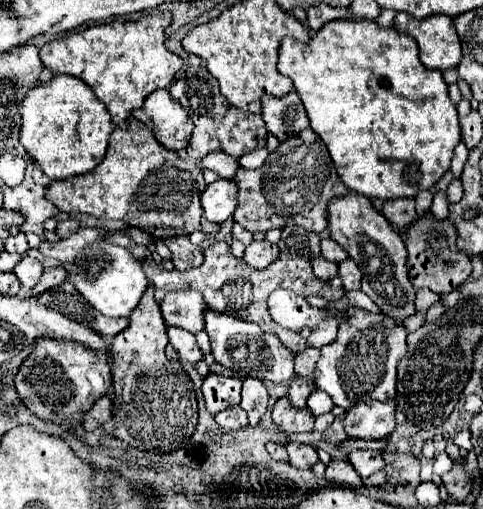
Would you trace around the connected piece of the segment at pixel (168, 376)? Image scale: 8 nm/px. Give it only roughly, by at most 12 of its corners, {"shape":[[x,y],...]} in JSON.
{"shape":[[147,288],[111,340],[107,434],[175,452],[197,424]]}

